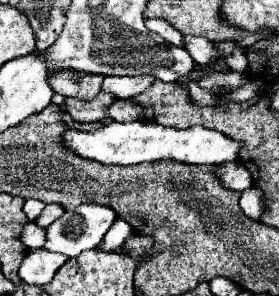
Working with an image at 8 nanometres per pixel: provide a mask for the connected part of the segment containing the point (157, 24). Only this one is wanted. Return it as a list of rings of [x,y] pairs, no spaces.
[[[145,19],[145,25],[159,33],[167,43],[171,45],[177,45],[177,47],[183,47],[183,33],[179,33],[179,29],[175,29],[171,23],[163,21],[163,19]]]

